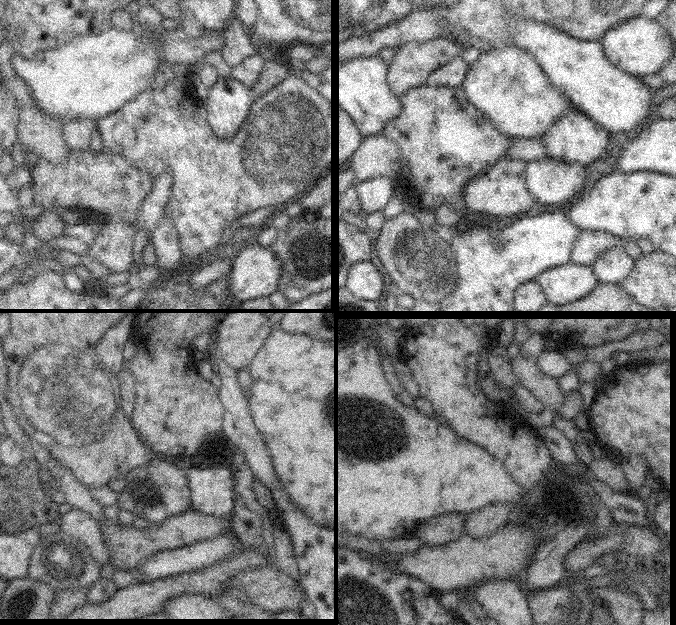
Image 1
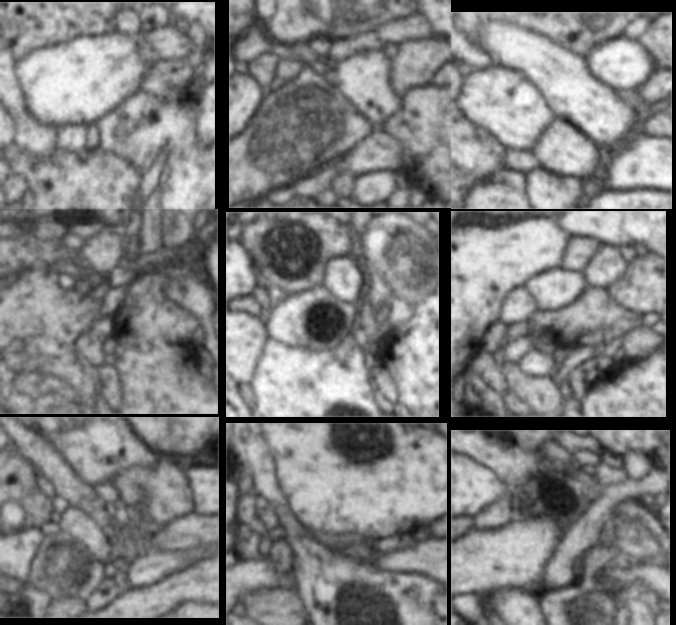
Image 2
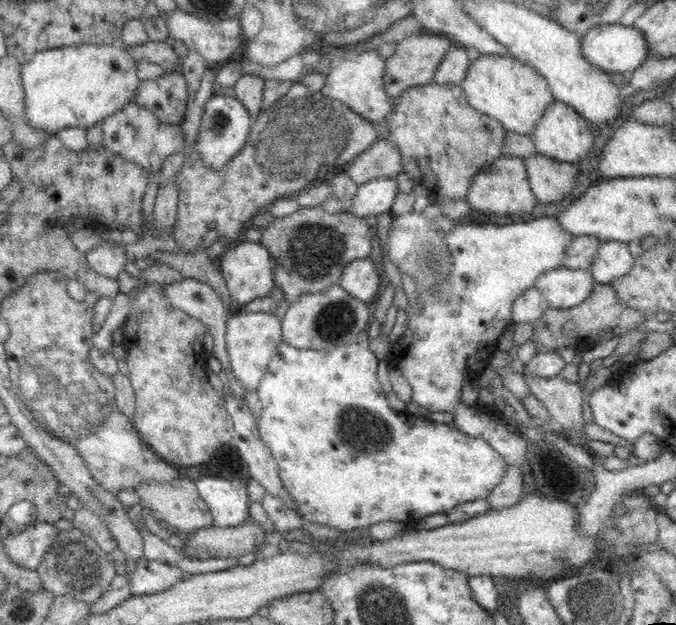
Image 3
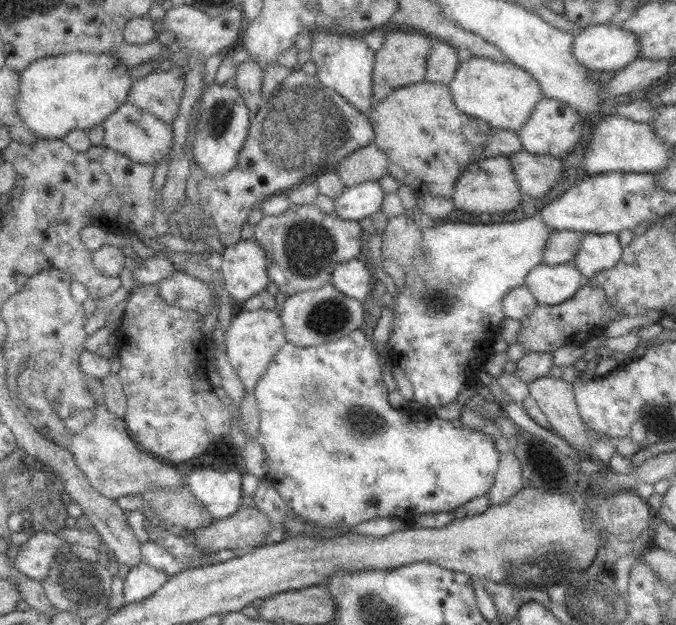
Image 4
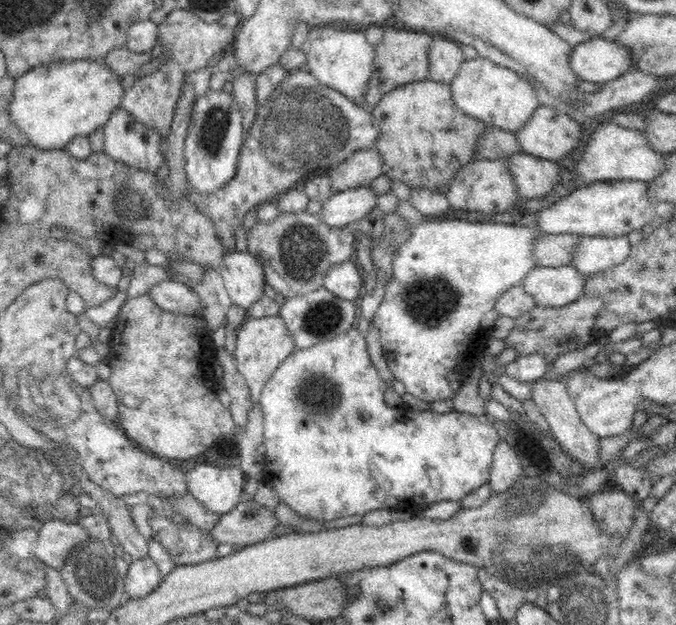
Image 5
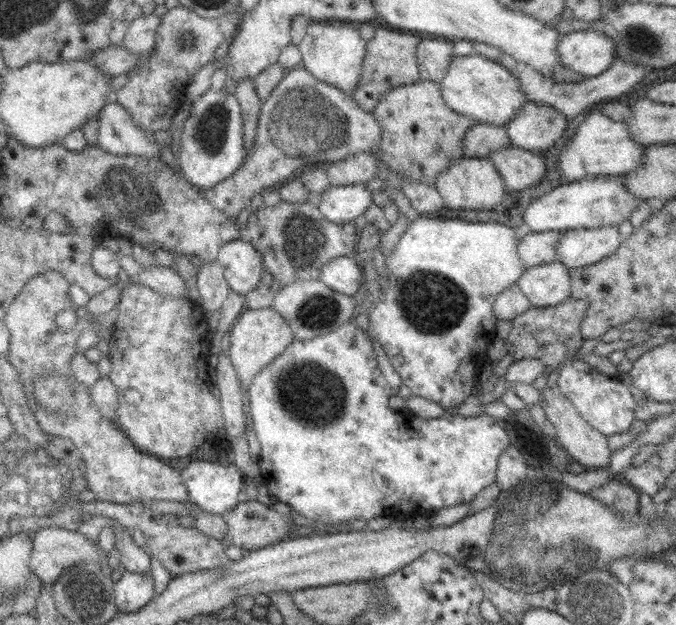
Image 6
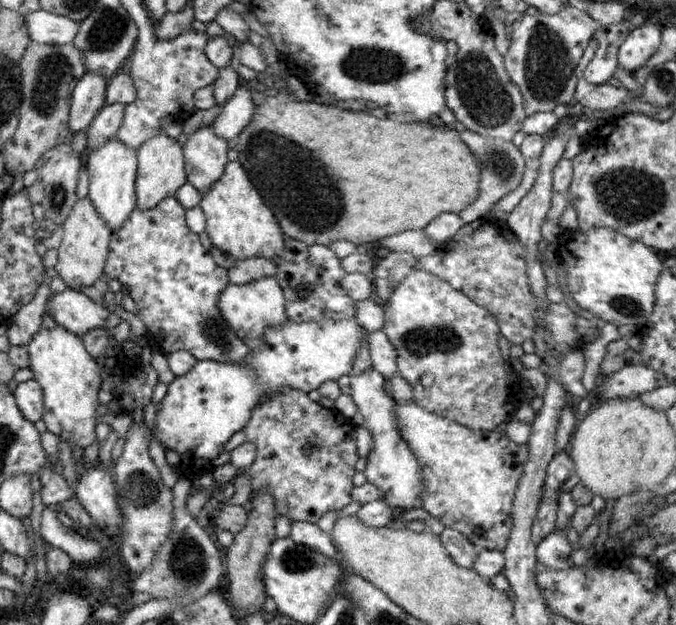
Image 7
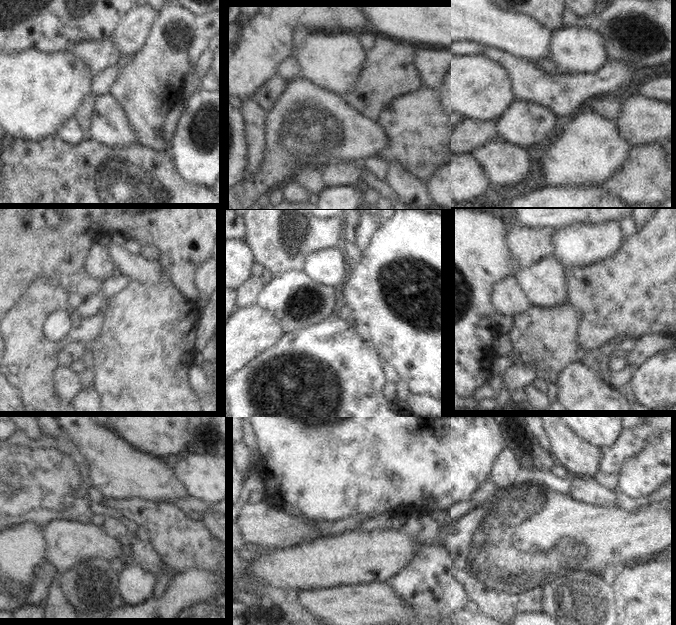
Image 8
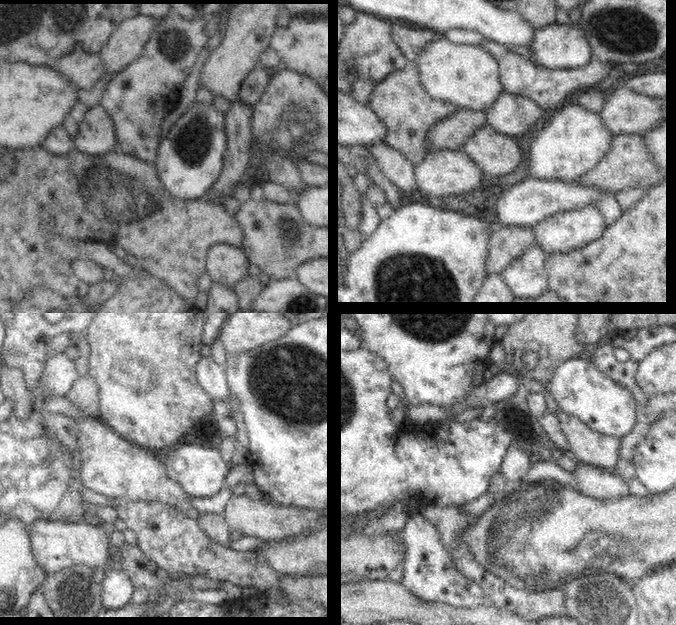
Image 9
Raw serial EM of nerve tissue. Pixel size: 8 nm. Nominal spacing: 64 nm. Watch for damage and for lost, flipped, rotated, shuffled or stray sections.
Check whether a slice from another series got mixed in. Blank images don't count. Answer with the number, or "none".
7

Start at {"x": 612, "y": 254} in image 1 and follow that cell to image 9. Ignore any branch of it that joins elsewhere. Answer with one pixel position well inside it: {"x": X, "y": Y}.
{"x": 571, "y": 228}

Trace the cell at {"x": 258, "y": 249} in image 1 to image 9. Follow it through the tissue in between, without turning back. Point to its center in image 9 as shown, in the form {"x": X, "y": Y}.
{"x": 225, "y": 264}

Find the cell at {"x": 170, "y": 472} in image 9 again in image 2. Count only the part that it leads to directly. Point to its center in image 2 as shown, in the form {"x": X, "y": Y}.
{"x": 214, "y": 488}

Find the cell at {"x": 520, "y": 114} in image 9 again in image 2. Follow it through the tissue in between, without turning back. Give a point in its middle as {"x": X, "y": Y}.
{"x": 562, "y": 150}

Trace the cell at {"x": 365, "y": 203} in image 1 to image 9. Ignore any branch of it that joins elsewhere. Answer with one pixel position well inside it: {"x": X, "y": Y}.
{"x": 320, "y": 207}

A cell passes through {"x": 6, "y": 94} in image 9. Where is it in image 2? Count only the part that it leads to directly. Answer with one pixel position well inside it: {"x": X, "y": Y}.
{"x": 81, "y": 80}

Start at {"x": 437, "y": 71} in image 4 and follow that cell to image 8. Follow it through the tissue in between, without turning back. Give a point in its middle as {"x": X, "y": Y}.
{"x": 433, "y": 64}

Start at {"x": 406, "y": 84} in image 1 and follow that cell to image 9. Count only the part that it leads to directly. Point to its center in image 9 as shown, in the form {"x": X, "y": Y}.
{"x": 366, "y": 54}

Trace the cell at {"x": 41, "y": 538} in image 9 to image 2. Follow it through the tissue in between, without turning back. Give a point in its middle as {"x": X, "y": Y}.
{"x": 11, "y": 556}

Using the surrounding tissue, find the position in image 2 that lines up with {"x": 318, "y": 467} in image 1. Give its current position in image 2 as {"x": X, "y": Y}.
{"x": 320, "y": 486}

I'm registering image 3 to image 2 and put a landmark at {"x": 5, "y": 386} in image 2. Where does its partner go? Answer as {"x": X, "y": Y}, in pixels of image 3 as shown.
{"x": 27, "y": 393}

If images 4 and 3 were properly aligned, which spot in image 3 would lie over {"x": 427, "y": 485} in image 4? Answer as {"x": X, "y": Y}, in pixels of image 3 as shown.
{"x": 429, "y": 486}

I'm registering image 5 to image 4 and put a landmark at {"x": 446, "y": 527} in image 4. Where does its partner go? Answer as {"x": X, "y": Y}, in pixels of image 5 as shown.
{"x": 446, "y": 519}

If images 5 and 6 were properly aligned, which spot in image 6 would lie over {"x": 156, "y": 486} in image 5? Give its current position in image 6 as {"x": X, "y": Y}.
{"x": 154, "y": 489}

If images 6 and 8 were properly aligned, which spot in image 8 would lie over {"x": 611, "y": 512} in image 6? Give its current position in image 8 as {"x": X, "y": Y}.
{"x": 596, "y": 515}

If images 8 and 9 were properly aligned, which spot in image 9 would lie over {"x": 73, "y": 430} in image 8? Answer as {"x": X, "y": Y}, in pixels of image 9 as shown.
{"x": 63, "y": 418}

